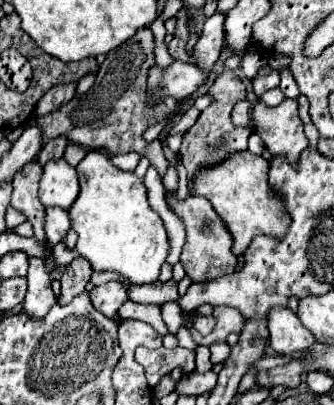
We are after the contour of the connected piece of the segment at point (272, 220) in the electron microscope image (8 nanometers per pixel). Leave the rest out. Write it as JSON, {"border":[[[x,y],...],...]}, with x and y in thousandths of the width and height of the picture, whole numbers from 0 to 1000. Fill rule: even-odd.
{"border":[[[746,370],[704,375],[680,385],[668,400],[638,410],[602,410],[572,435],[566,474],[578,484],[614,484],[650,533],[668,543],[674,563],[698,588],[692,617],[722,632],[757,583],[769,578],[811,578],[847,588],[865,563],[865,533],[847,519],[847,499],[835,479],[823,479],[799,449],[805,435],[805,400],[787,385],[763,385]]]}

